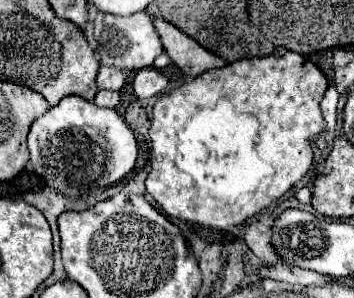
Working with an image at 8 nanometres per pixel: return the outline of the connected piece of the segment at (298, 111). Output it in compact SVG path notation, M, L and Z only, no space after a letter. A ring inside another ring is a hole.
M296 52L284 56L242 58L158 96L152 110L152 162L146 192L172 218L226 230L270 206L294 188L310 170L314 152L310 138L324 132L320 100L328 88L316 64Z

